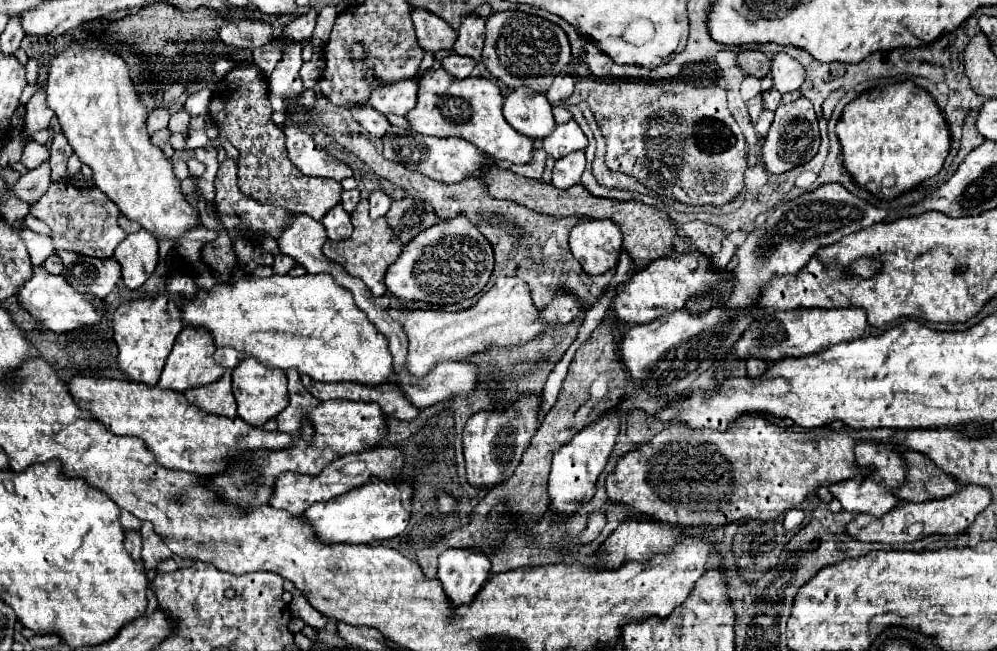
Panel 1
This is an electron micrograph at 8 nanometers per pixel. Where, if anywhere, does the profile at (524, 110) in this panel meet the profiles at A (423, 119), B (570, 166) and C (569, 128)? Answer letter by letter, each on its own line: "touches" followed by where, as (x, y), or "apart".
A: touches (512, 126)
B: apart
C: touches (549, 134)

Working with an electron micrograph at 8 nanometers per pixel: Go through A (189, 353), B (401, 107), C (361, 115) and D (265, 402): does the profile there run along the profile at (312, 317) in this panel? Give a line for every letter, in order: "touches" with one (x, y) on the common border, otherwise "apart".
A: touches (205, 331)
B: apart
C: apart
D: touches (264, 363)

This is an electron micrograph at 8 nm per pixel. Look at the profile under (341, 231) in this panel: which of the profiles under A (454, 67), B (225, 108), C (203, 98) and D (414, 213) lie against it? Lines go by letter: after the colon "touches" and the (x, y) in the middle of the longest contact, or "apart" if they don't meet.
A: apart
B: touches (329, 210)
C: apart
D: apart

